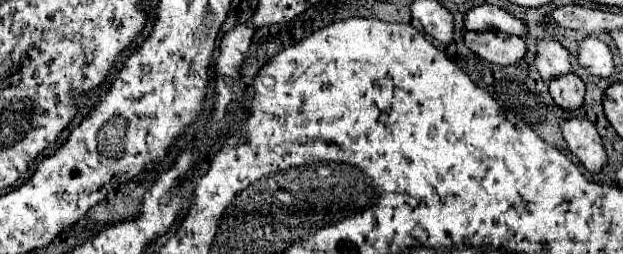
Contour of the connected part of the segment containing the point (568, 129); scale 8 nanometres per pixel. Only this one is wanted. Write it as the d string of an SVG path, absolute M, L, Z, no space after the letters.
M573 117L561 123L561 131L569 149L577 155L587 171L599 173L607 165L607 153L603 149L601 135L591 121Z

